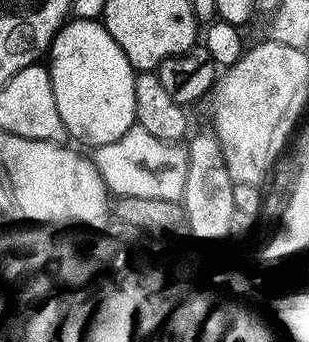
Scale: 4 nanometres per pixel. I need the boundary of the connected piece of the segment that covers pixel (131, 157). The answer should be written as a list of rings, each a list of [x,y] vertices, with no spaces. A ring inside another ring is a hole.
[[[133,126],[116,141],[93,148],[92,158],[107,191],[121,197],[160,197],[181,200],[186,191],[186,147],[152,137],[148,129]]]

